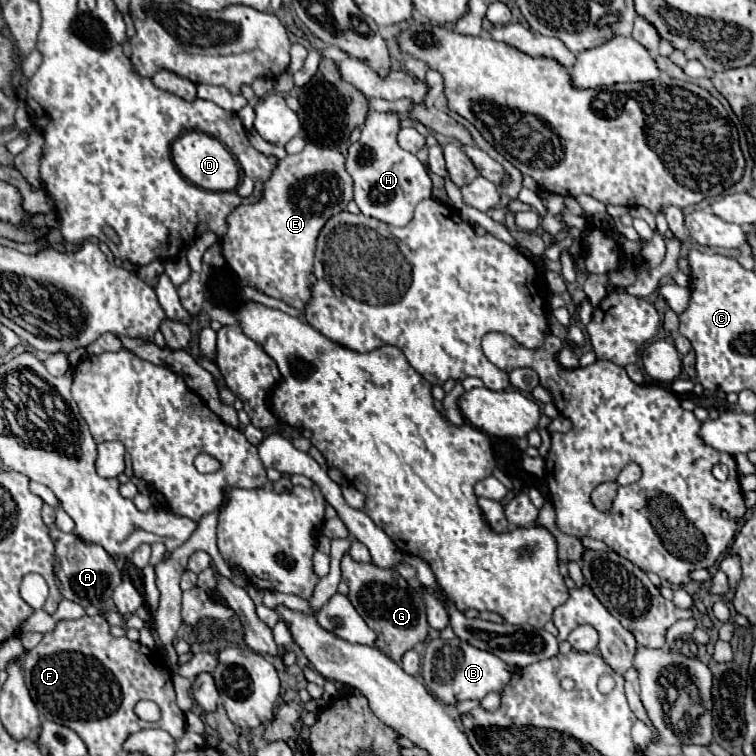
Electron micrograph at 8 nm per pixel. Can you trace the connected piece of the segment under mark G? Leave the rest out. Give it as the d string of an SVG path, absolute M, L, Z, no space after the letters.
M345 555L341 561L341 571L343 579L349 585L349 599L353 607L363 617L367 627L377 633L375 647L385 651L389 659L399 663L405 651L427 639L429 623L425 601L395 569L381 569L373 563L357 563L349 555Z

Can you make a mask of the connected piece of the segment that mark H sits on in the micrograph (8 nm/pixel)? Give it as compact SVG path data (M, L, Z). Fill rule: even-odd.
M371 111L365 127L361 131L361 139L349 147L345 167L353 179L353 199L363 215L385 221L393 227L405 227L413 219L413 209L419 201L431 197L431 179L423 167L423 163L409 151L403 151L397 143L397 131L401 127L399 113L377 113Z

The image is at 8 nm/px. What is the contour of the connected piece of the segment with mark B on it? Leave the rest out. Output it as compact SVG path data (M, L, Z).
M457 637L449 643L449 639L433 639L425 647L423 657L423 681L433 697L447 705L455 705L465 699L483 699L487 693L501 691L511 679L511 669L507 663L497 659L493 653L475 649L467 643L461 643Z

